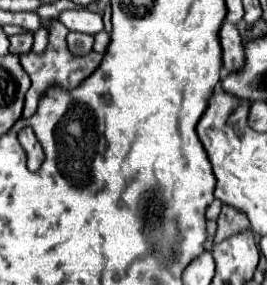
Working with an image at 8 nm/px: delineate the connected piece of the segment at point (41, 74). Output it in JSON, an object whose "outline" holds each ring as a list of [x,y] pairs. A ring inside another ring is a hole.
{"outline":[[[48,21],[48,27],[50,27],[50,41],[48,41],[48,47],[44,49],[44,53],[38,55],[38,53],[34,53],[34,51],[28,51],[28,53],[22,53],[22,55],[20,55],[20,63],[22,63],[22,67],[26,69],[26,73],[28,73],[30,79],[32,79],[32,87],[30,87],[28,93],[26,93],[26,105],[24,105],[22,117],[30,117],[30,115],[36,111],[38,101],[40,101],[40,97],[44,95],[46,87],[58,83],[58,85],[62,85],[62,87],[66,87],[66,89],[72,89],[72,87],[76,87],[80,81],[84,81],[84,79],[100,65],[100,61],[102,61],[102,53],[96,53],[96,51],[90,51],[90,53],[86,53],[86,55],[82,55],[82,57],[80,57],[80,55],[74,55],[74,53],[68,49],[68,41],[66,41],[68,29],[66,29],[60,21]]]}

